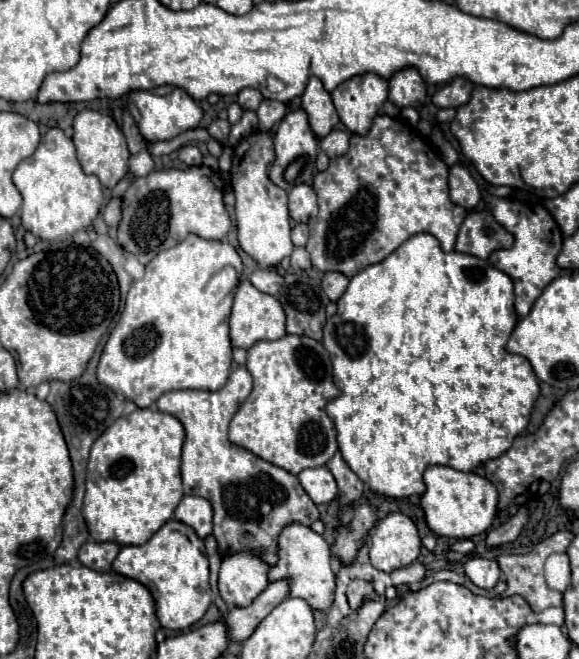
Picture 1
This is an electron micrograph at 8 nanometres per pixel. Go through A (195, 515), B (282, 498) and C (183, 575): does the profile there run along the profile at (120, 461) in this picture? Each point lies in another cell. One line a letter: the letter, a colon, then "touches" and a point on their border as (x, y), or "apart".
A: touches (177, 506)
B: touches (182, 445)
C: touches (150, 537)

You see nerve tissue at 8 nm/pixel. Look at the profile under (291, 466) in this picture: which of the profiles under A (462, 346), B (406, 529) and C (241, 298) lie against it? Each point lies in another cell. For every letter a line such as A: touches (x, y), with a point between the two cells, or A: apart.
A: touches (334, 397)
B: apart
C: touches (267, 339)

